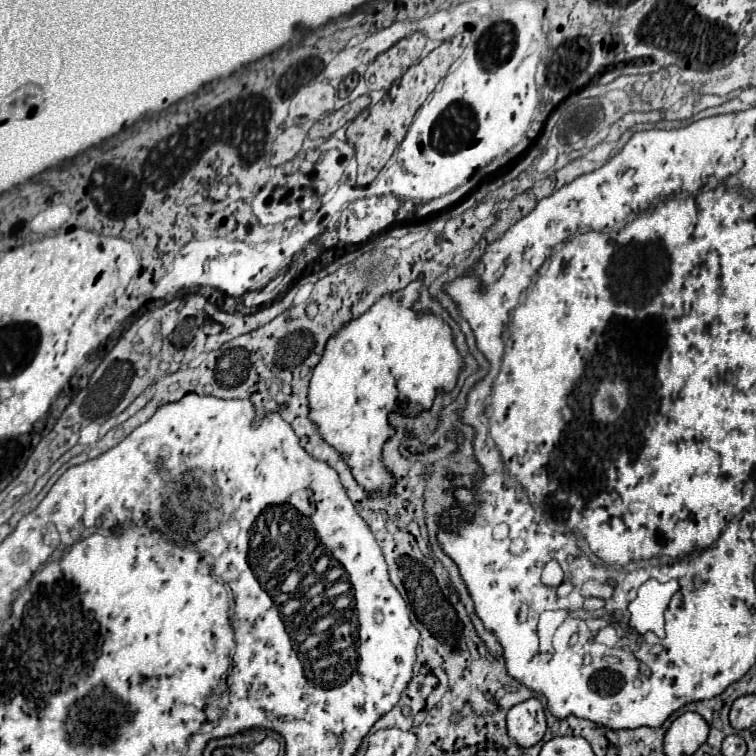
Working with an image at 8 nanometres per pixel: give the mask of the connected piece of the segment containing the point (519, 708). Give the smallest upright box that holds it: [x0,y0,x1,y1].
[508,699,546,747]

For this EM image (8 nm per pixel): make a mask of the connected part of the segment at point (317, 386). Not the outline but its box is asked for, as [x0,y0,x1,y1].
[308,275,464,497]

